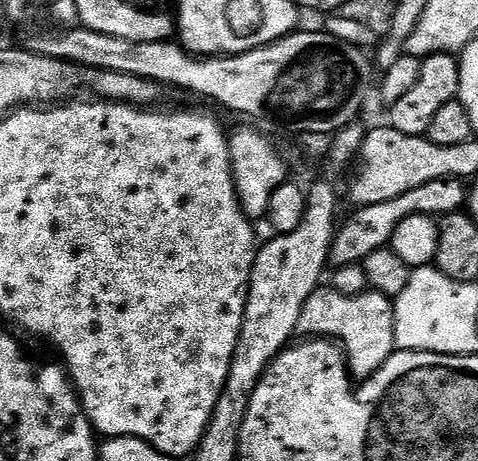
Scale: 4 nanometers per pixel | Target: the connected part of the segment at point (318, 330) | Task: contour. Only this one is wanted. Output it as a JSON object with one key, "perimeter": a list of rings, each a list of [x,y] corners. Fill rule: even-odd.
{"perimeter":[[[320,286],[301,306],[301,318],[297,329],[303,338],[326,338],[338,342],[347,357],[350,375],[356,381],[368,380],[374,372],[397,351],[395,346],[395,305],[392,297],[383,296],[374,290],[368,290],[356,296],[346,296],[330,286]]]}

